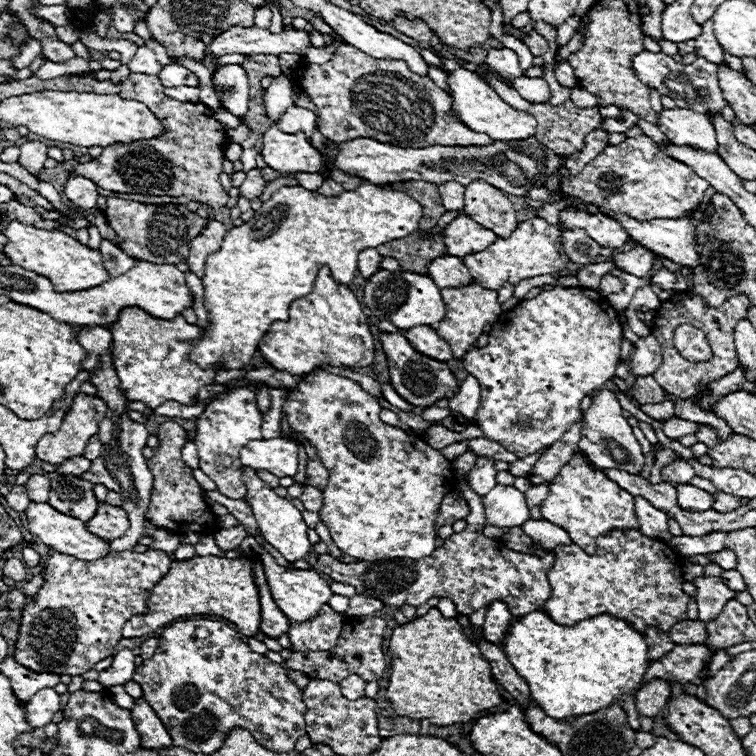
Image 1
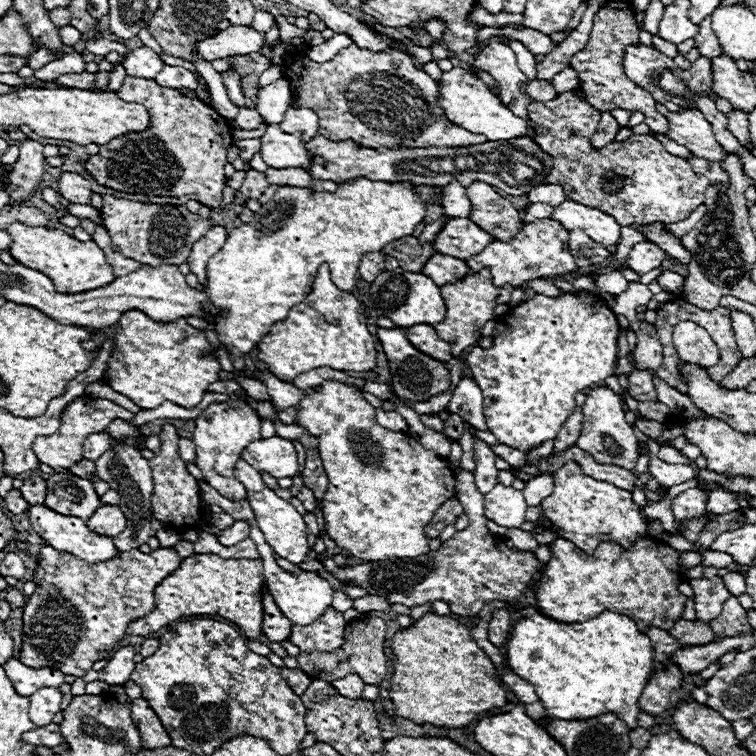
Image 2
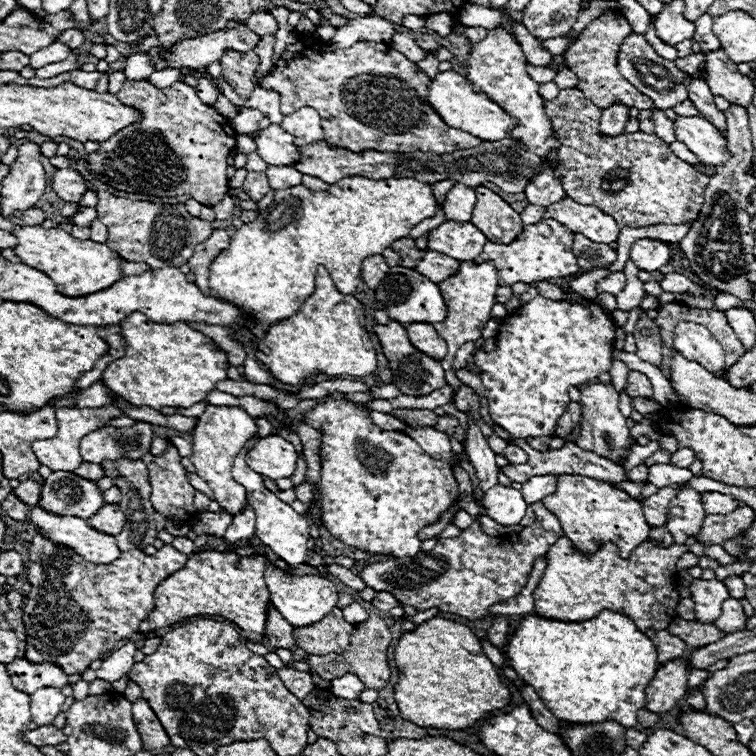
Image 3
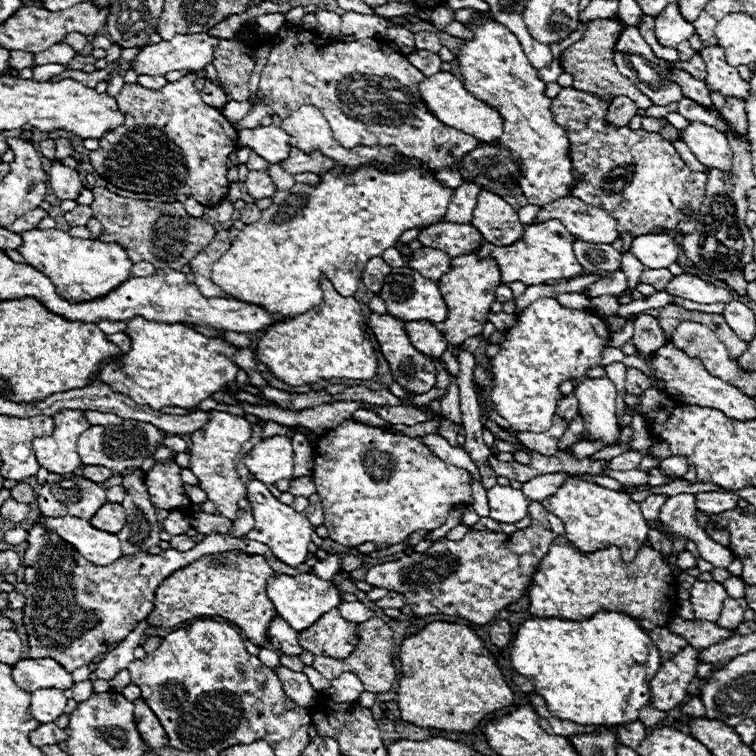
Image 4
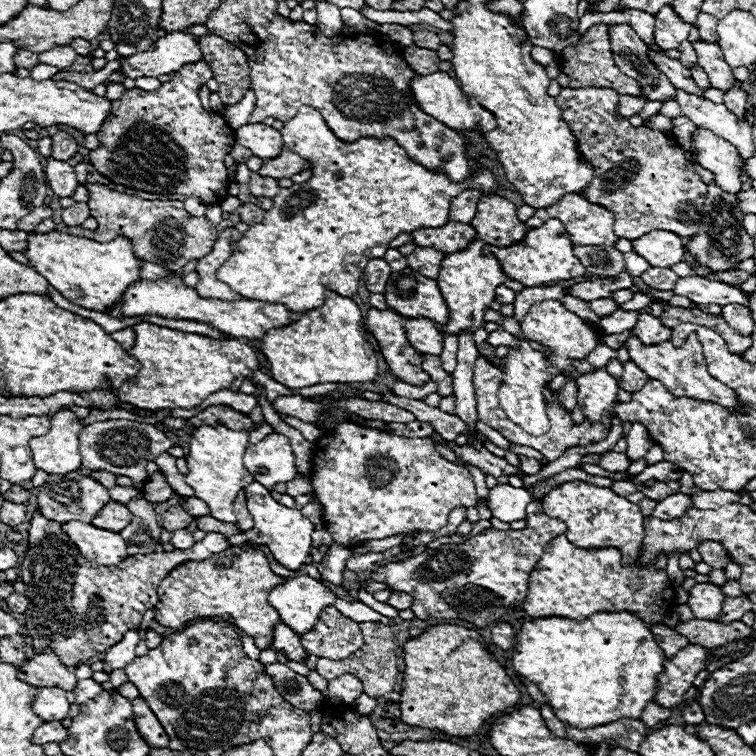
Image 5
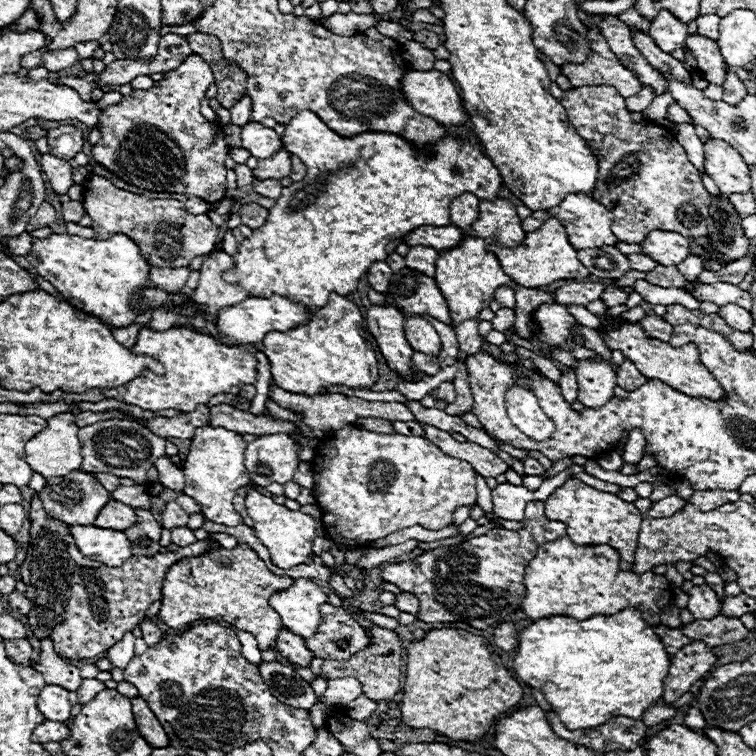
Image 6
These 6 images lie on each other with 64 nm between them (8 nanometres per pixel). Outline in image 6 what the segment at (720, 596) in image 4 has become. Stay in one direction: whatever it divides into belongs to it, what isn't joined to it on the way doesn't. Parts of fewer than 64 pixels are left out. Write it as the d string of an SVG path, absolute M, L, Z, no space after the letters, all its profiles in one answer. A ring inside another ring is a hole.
M694 586L688 592L688 610L694 618L712 618L720 612L720 604L716 598L716 592L710 586Z

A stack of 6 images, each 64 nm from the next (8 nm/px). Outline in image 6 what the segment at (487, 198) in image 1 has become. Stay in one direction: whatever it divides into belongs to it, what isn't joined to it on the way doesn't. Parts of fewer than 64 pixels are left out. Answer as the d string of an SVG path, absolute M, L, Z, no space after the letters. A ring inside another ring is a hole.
M496 198L492 202L480 200L478 208L478 220L470 226L472 236L484 238L488 244L502 248L516 248L516 244L522 244L526 234L512 202L502 198Z

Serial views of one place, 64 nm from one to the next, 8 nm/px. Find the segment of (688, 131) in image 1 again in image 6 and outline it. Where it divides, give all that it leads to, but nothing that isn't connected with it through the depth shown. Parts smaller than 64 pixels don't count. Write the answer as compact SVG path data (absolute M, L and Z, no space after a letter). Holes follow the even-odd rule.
M710 140L704 144L706 174L716 182L720 194L750 192L750 170L742 156L722 140Z

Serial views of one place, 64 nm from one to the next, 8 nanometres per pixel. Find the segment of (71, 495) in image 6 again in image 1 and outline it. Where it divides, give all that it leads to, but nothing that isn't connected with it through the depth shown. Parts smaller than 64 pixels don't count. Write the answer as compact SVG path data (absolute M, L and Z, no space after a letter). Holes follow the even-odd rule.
M56 474L54 478L50 478L50 484L52 492L48 504L60 510L62 514L88 522L94 516L96 508L100 506L88 480L82 480L72 474Z

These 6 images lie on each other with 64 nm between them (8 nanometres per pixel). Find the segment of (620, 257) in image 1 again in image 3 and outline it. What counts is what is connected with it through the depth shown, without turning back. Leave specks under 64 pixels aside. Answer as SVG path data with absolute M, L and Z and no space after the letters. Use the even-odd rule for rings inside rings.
M640 238L632 244L630 258L636 262L640 270L660 270L672 260L672 250L666 242L654 238Z

